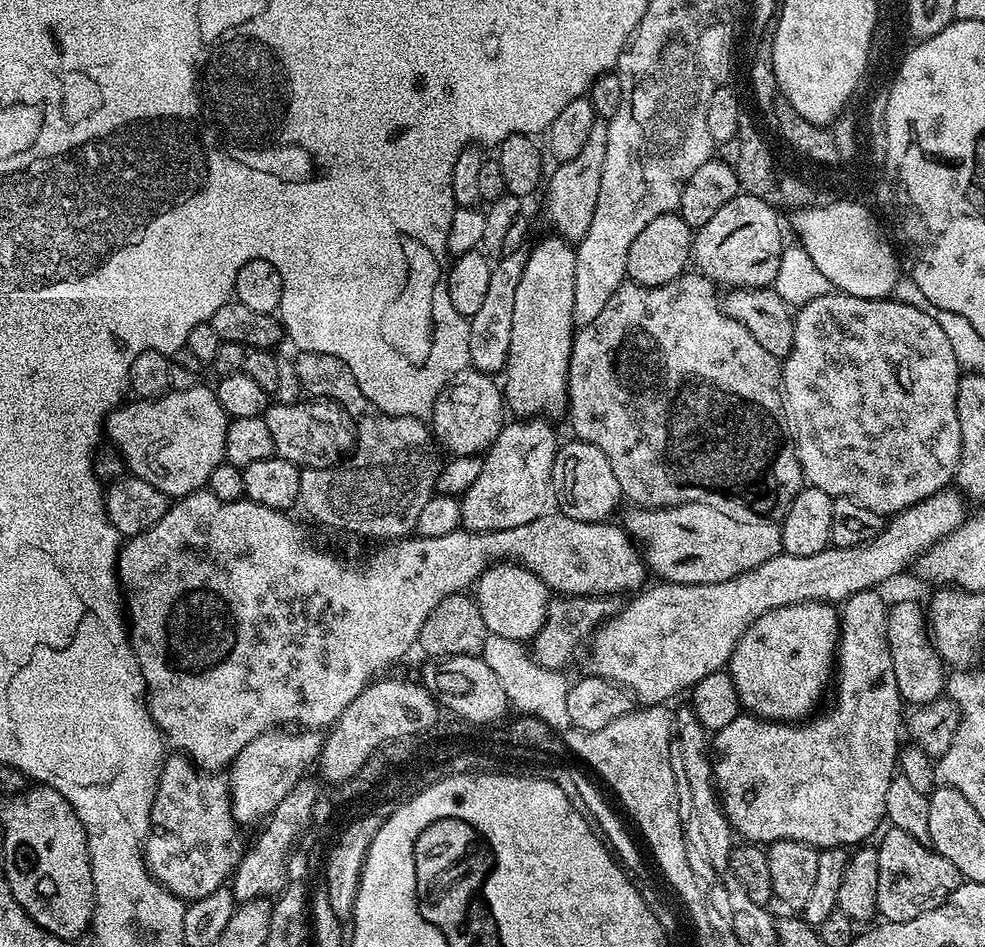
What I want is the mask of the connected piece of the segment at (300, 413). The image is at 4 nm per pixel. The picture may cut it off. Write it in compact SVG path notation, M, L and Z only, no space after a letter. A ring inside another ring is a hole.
M319 398L313 399L312 404L297 402L295 404L269 403L263 417L266 430L270 430L270 438L274 438L276 455L290 463L305 468L334 468L351 453L354 447L354 429L344 411L337 404L325 402Z

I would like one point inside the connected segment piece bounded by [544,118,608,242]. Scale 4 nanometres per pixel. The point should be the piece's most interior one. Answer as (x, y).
(573, 188)

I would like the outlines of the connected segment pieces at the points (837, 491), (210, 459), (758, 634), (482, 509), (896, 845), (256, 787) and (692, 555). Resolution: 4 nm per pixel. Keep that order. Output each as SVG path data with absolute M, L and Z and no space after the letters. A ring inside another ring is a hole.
M835 290L822 298L799 305L794 316L794 346L790 354L782 360L782 395L784 414L790 421L790 435L796 445L796 457L804 471L805 481L818 490L826 490L834 498L843 498L850 502L850 494L860 494L860 490L872 490L876 482L892 480L892 474L904 472L908 468L908 458L936 458L938 448L954 448L954 432L958 430L958 382L962 375L960 363L954 358L954 349L950 347L948 331L936 316L926 314L914 306L902 303L895 298L871 300L848 296Z
M197 386L190 389L169 390L163 396L155 398L136 398L133 404L121 403L104 421L106 440L120 451L129 473L150 486L158 486L162 494L170 498L188 496L205 487L214 466L225 463L226 430L230 417L224 413L211 387Z
M822 600L778 606L762 614L762 618L758 618L744 631L734 646L726 671L732 675L741 705L751 715L759 716L762 720L800 722L811 717L821 707L820 699L827 688L829 691L834 676L834 661L840 643L840 617L837 609L832 608L835 607L831 603Z
M520 418L505 423L500 429L498 438L486 453L478 482L474 482L474 486L470 486L470 490L466 490L460 500L460 519L467 531L510 530L514 526L526 526L526 522L534 522L539 516L545 515L547 508L544 507L550 504L552 494L552 463L558 447L556 432L548 424L551 423L544 418Z
M889 827L884 837L879 837L880 844L876 848L878 854L878 906L877 913L887 923L910 922L910 918L918 918L918 914L926 914L930 910L940 908L954 894L954 890L962 883L962 877L954 862L942 854L938 854L935 848L910 838L910 834L902 834L902 830Z
M269 730L247 743L232 760L226 774L232 816L236 822L242 826L256 821L259 823L273 812L303 779L305 771L317 763L322 744L319 735L312 730Z
M676 504L673 508L645 508L643 506L629 507L629 512L622 519L622 527L633 541L642 549L644 562L649 573L656 575L655 579L660 582L669 584L717 584L718 582L726 582L735 576L746 574L750 570L754 570L758 566L762 566L762 562L770 562L770 558L781 555L782 552L782 534L780 533L780 525L772 518L753 518L749 512L737 510L733 513L724 512L720 508L715 508L709 504Z

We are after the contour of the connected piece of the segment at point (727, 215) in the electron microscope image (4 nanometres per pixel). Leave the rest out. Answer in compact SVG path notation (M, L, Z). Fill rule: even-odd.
M747 194L734 197L706 226L695 229L691 255L695 267L717 285L733 288L767 288L778 274L778 262L786 247L780 233L777 209Z

